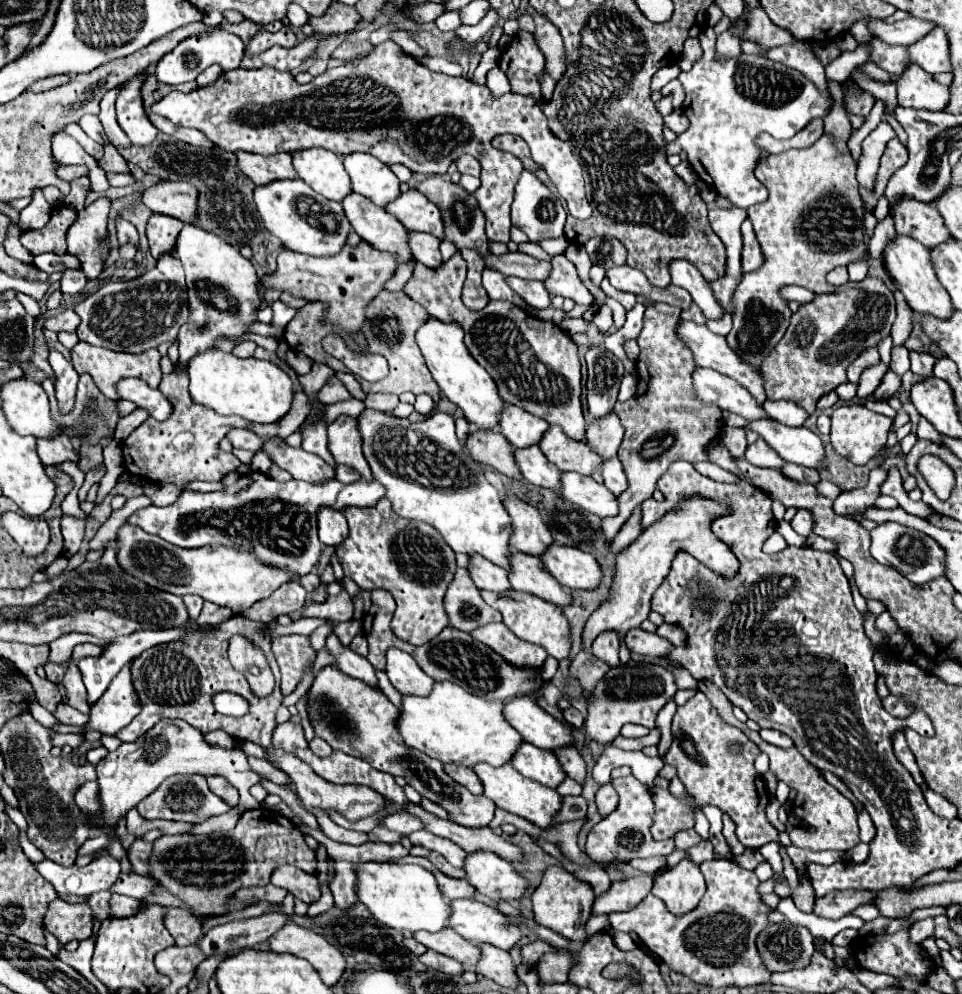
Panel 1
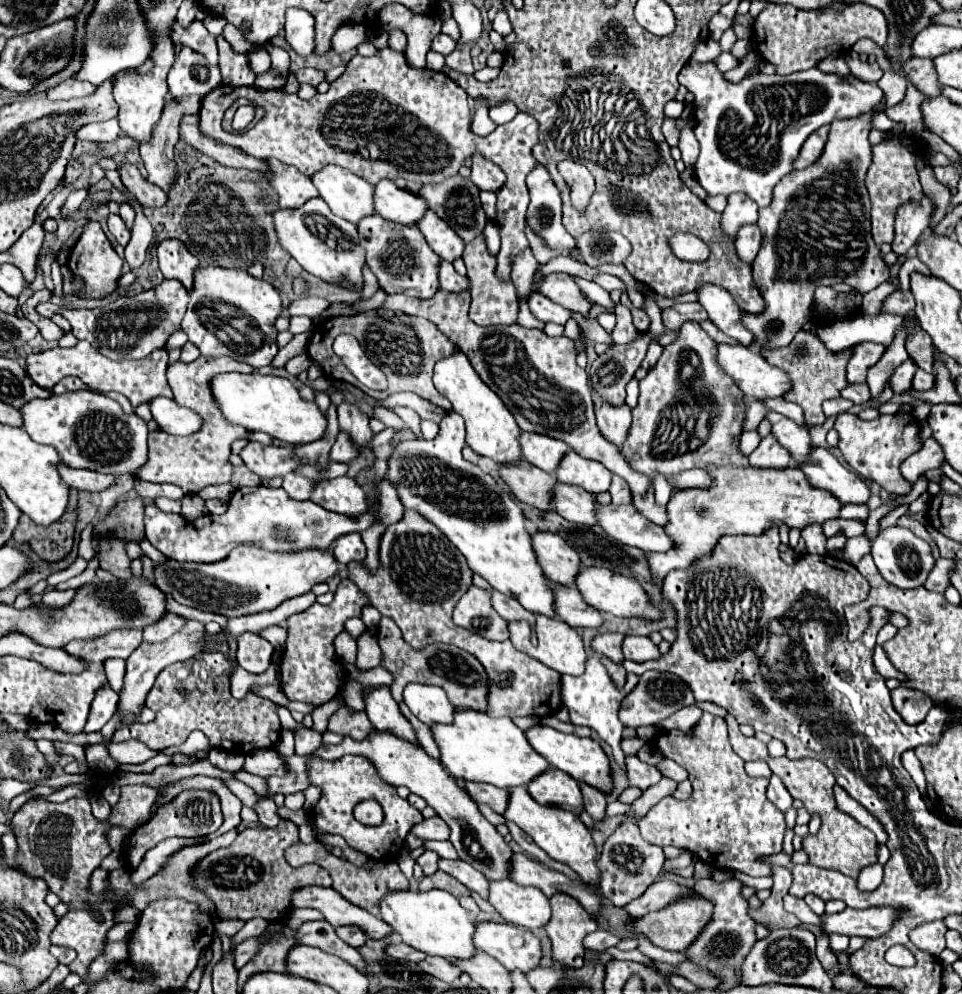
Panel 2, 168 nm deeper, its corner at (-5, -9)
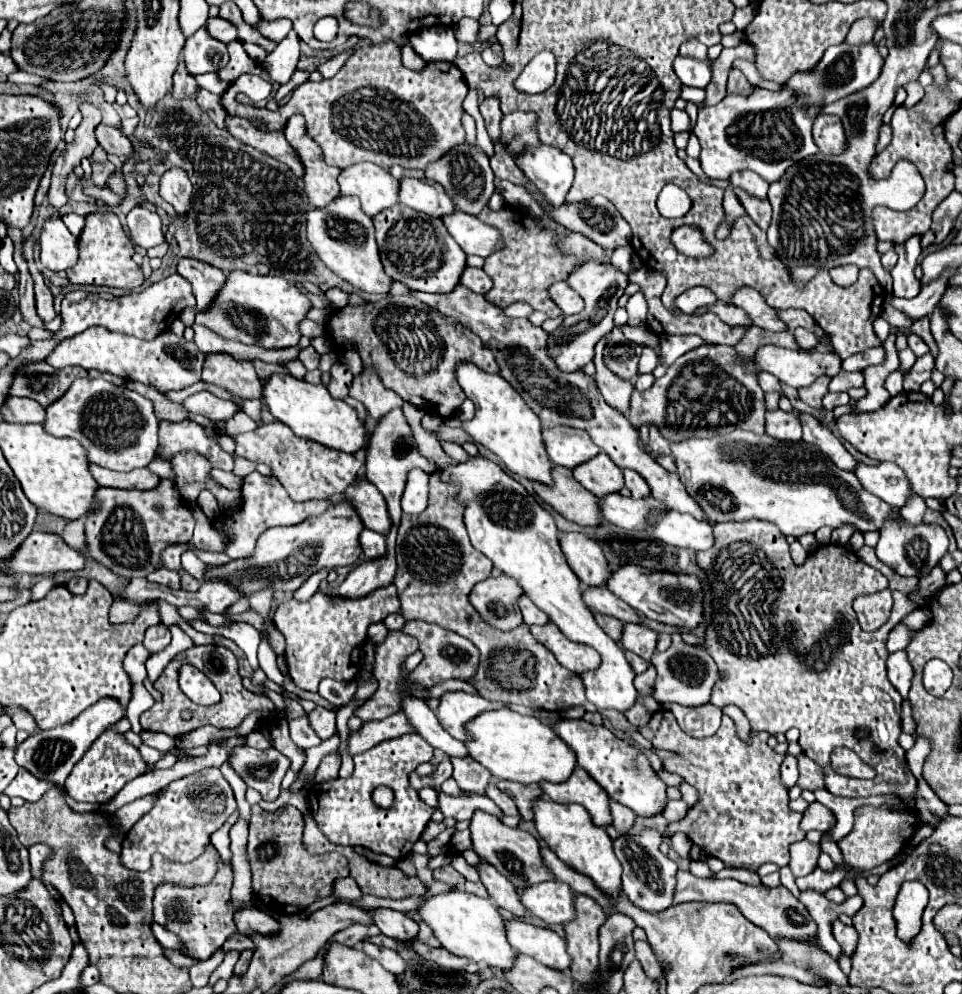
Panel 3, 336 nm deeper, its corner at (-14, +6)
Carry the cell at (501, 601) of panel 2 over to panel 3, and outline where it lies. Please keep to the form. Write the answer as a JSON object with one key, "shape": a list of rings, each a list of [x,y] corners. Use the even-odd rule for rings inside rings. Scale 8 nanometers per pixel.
{"shape":[[[522,594],[522,596],[518,598],[518,606],[520,606],[520,612],[522,612],[522,616],[524,616],[524,624],[546,624],[546,622],[550,620],[542,610],[538,610],[538,608],[530,602],[530,598],[528,598],[526,594]]]}

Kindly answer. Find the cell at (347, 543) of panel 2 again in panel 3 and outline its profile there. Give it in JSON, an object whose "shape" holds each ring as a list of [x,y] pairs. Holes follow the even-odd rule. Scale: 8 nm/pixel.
{"shape":[[[364,528],[360,534],[360,546],[362,546],[364,558],[378,558],[386,552],[386,538],[380,532],[372,532]]]}

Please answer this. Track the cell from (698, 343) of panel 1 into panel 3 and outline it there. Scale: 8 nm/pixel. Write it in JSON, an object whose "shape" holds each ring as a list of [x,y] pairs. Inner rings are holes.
{"shape":[[[760,346],[754,354],[760,370],[774,374],[782,384],[802,388],[812,384],[818,376],[836,376],[840,372],[840,356],[834,352],[820,354],[818,350],[786,350],[782,346]]]}

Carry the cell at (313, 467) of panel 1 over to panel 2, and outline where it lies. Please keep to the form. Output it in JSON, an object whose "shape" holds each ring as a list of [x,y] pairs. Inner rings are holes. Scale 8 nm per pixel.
{"shape":[[[337,477],[331,481],[321,481],[313,493],[311,501],[325,507],[327,511],[341,513],[347,517],[361,517],[367,511],[365,489],[351,477]]]}

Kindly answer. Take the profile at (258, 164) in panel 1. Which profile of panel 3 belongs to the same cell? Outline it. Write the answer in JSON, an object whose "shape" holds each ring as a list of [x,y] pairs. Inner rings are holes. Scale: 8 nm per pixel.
{"shape":[[[292,116],[290,124],[286,124],[284,136],[288,140],[288,144],[296,150],[296,154],[300,156],[300,162],[304,166],[304,192],[308,196],[308,202],[312,206],[326,206],[330,200],[334,200],[334,196],[338,196],[340,188],[338,188],[338,168],[328,166],[322,160],[322,152],[318,152],[318,146],[312,144],[312,140],[308,136],[302,136],[304,132],[304,124],[300,120],[302,116]]]}

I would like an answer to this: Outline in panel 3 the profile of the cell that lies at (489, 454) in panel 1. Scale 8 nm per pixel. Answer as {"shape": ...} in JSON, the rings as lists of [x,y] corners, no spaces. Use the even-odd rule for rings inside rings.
{"shape":[[[554,466],[552,468],[552,486],[532,482],[534,492],[548,502],[556,512],[560,512],[564,518],[578,522],[582,526],[594,526],[600,520],[598,510],[598,498],[592,492],[586,492],[582,484],[578,484],[572,476],[570,468]]]}

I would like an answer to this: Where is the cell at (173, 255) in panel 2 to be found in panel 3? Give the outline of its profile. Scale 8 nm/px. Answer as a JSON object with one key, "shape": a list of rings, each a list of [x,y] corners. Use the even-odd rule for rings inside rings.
{"shape":[[[182,258],[178,262],[178,274],[192,284],[194,296],[198,300],[196,310],[206,308],[206,304],[210,302],[210,296],[214,296],[214,292],[222,288],[222,280],[226,280],[220,268],[196,258]]]}

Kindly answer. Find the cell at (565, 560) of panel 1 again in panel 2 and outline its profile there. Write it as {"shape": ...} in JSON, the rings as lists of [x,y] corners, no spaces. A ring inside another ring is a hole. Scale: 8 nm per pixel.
{"shape":[[[585,567],[581,569],[581,573],[577,575],[577,589],[581,591],[583,599],[603,611],[603,613],[611,613],[615,617],[627,617],[627,619],[649,619],[649,621],[659,621],[663,615],[657,607],[651,605],[647,593],[643,591],[643,587],[635,581],[635,579],[629,579],[629,577],[623,577],[619,573],[613,573],[609,569],[603,569],[603,567]]]}

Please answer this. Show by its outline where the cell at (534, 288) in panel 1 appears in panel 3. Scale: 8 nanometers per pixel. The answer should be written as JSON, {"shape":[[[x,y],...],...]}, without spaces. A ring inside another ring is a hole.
{"shape":[[[556,282],[548,288],[550,298],[554,300],[554,304],[566,314],[578,314],[584,308],[584,300],[566,284],[566,282]]]}

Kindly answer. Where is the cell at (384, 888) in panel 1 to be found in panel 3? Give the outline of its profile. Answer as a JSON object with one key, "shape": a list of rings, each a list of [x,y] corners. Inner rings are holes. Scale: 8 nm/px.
{"shape":[[[454,888],[436,896],[428,896],[428,894],[422,896],[422,902],[414,912],[418,912],[422,922],[426,922],[432,928],[434,936],[448,952],[456,956],[464,956],[476,964],[484,964],[490,968],[500,968],[500,970],[510,968],[510,962],[516,952],[508,944],[504,920],[498,914],[498,910],[490,904],[490,900]]]}

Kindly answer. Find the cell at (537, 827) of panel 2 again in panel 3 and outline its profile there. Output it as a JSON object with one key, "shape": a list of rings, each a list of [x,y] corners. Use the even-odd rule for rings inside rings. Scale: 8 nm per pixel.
{"shape":[[[540,796],[538,800],[532,800],[532,812],[534,812],[534,824],[538,834],[544,838],[544,842],[548,844],[548,848],[560,858],[564,860],[568,866],[572,866],[574,870],[590,876],[594,880],[594,884],[598,884],[598,888],[602,888],[606,894],[612,894],[616,898],[616,894],[620,892],[620,874],[622,874],[622,866],[618,862],[618,858],[614,856],[612,850],[612,838],[606,834],[606,830],[602,826],[596,826],[592,822],[592,816],[586,812],[586,808],[582,808],[580,804],[558,804],[546,796]]]}

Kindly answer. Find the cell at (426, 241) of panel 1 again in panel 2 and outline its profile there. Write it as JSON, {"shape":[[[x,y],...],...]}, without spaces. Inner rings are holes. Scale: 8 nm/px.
{"shape":[[[443,261],[443,263],[441,263],[439,283],[441,283],[441,289],[443,289],[443,291],[451,291],[451,293],[461,293],[461,291],[467,291],[467,289],[469,289],[467,277],[457,275],[455,269],[453,269],[453,265],[451,265],[449,261]]]}

